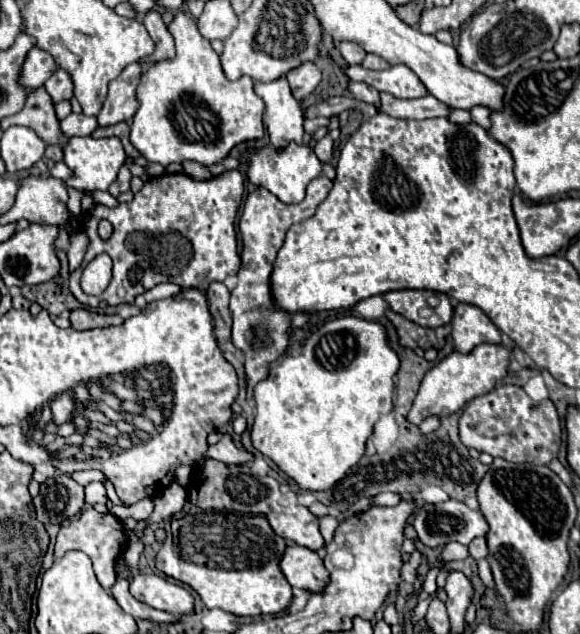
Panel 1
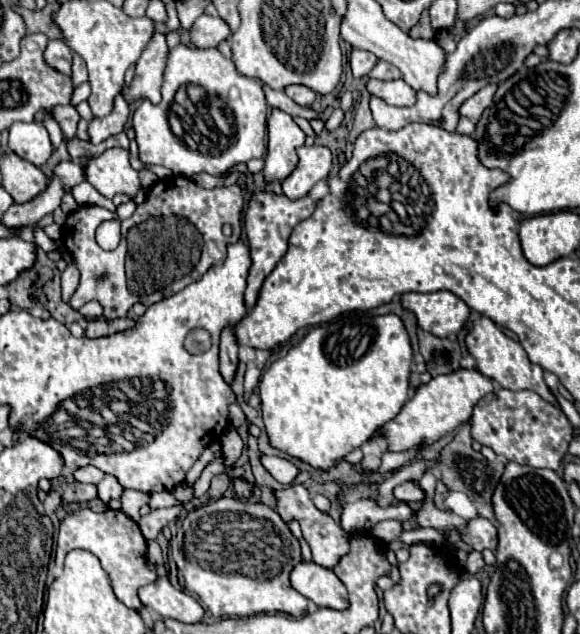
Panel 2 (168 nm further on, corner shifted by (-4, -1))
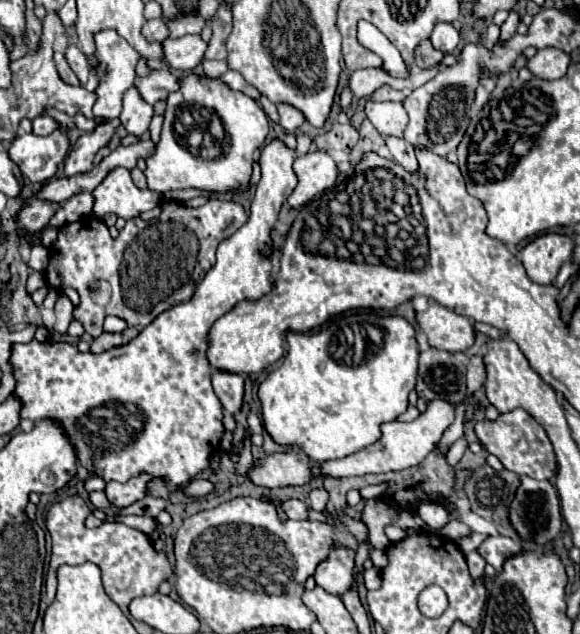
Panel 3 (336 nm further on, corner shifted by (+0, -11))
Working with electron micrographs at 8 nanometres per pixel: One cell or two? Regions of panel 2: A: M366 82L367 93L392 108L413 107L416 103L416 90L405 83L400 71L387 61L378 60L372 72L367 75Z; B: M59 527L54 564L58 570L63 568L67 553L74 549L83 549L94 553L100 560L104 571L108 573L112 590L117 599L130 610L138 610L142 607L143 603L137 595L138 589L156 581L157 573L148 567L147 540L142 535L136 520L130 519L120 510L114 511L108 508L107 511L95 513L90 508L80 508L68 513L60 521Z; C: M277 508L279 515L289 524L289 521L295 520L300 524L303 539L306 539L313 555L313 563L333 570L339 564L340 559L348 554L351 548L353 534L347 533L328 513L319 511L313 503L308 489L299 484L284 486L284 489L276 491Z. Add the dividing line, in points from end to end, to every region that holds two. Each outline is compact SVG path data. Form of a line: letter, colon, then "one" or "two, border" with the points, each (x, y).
A: two, border (401, 78), (381, 80), (369, 77), (367, 79)
B: one
C: one

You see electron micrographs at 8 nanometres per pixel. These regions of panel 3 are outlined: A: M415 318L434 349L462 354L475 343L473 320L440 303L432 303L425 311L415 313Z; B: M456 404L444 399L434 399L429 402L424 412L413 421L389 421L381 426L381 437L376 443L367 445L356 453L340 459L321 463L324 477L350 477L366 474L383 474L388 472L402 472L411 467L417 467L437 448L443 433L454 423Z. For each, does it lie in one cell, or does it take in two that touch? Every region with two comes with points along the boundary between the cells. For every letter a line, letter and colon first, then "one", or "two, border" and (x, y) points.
A: one
B: one

